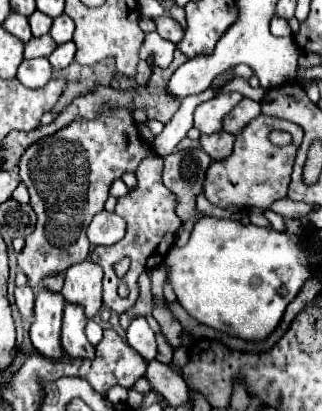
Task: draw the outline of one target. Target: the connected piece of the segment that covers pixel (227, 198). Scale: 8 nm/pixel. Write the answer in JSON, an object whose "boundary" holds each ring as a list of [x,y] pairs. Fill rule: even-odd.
{"boundary":[[[266,115],[256,117],[256,121],[250,121],[250,125],[246,125],[246,129],[242,129],[242,133],[236,137],[232,155],[222,161],[214,161],[210,169],[206,171],[204,197],[214,207],[220,207],[220,209],[228,209],[228,207],[268,209],[274,201],[284,199],[288,183],[290,183],[292,163],[298,149],[296,145],[300,145],[302,135],[304,131],[290,121],[284,121],[278,117],[266,117]],[[272,129],[290,131],[292,145],[274,149],[274,145],[268,141],[268,133]]]}

